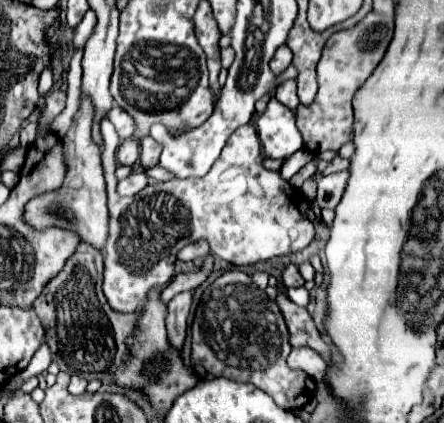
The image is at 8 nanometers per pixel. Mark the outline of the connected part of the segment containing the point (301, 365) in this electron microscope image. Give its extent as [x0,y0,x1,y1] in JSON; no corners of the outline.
[288,347,326,381]

